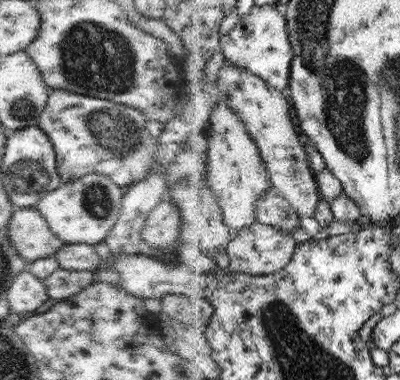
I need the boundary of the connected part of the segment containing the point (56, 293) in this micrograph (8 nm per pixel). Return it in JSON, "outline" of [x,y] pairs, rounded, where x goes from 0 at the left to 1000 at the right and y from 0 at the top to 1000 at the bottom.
{"outline":[[[135,711],[110,739],[120,784],[158,789],[203,768],[228,742],[235,711]]]}

